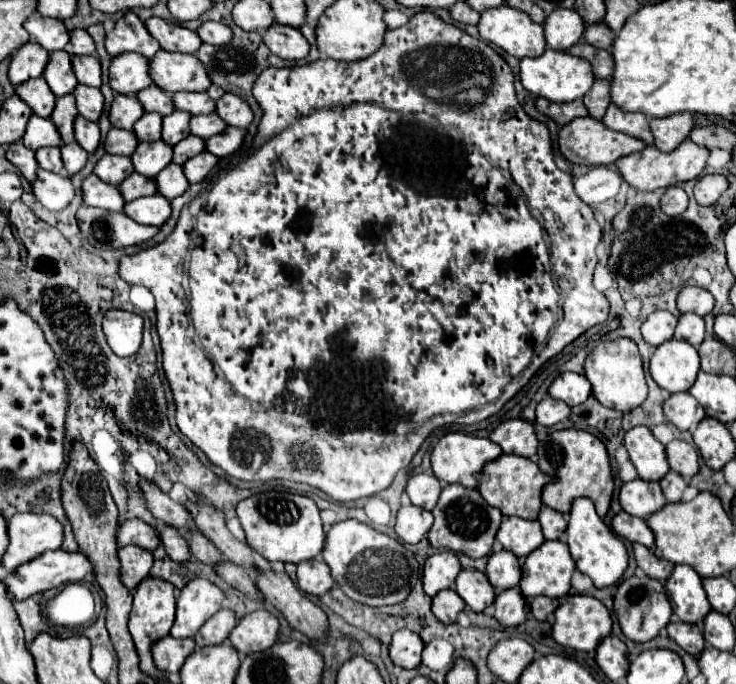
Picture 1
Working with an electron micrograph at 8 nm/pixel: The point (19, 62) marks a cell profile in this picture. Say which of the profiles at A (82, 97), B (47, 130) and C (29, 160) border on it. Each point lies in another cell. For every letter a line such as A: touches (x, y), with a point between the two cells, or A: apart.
A: apart
B: apart
C: apart

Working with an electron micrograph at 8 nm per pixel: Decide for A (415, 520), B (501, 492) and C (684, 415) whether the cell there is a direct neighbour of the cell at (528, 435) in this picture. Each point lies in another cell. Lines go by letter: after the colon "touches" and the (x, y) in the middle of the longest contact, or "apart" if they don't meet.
A: apart
B: touches (516, 454)
C: apart

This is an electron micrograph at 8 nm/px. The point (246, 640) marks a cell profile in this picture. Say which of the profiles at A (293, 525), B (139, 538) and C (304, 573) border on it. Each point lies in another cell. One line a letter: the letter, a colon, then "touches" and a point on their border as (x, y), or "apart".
A: apart
B: apart
C: apart

